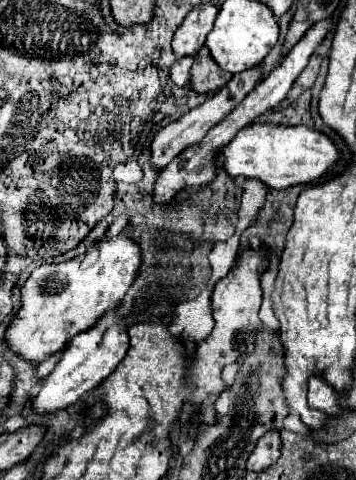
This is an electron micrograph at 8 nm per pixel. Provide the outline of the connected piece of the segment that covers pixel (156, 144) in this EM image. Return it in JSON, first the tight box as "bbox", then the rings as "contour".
{"bbox":[151,65,263,169],"contour":[[[255,65],[255,69],[245,69],[243,73],[235,73],[235,75],[231,77],[231,81],[229,81],[223,89],[219,89],[213,97],[209,97],[205,103],[201,103],[199,107],[195,107],[195,109],[191,109],[189,113],[185,113],[179,121],[161,127],[161,129],[157,131],[153,143],[151,143],[151,153],[153,153],[151,161],[153,161],[153,165],[155,165],[157,169],[163,169],[163,167],[165,167],[175,155],[179,155],[183,149],[187,149],[189,145],[199,143],[199,141],[207,135],[209,129],[213,129],[219,121],[223,121],[223,119],[247,97],[247,93],[251,93],[251,91],[257,87],[261,75],[263,75],[263,67],[261,67],[261,65]]]}

